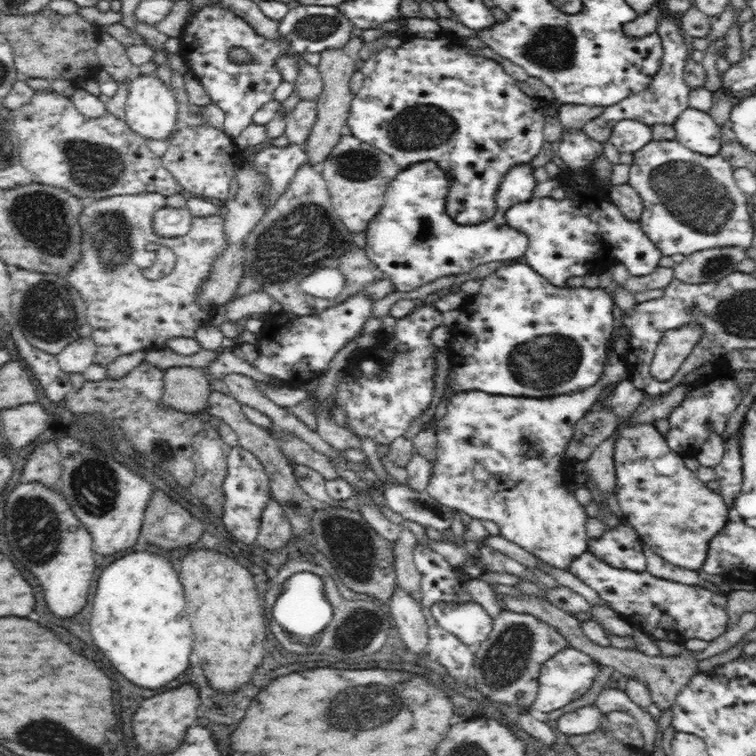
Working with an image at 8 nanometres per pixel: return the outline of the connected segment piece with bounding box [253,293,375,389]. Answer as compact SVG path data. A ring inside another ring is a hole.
M358 293L314 316L300 316L294 312L269 315L259 334L259 354L253 366L268 376L278 378L282 387L299 389L302 384L319 377L340 350L353 348L366 320L372 316L374 301L366 293Z

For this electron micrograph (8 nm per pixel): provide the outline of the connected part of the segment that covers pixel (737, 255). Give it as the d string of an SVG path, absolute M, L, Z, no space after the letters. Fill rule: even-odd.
M738 246L716 247L699 250L685 256L685 259L673 266L674 278L685 283L718 282L724 276L738 270L738 264L747 258L749 251Z

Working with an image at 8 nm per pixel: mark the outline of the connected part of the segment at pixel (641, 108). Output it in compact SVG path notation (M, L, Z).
M662 14L658 18L658 30L656 33L662 39L664 57L660 71L652 79L650 85L638 94L629 96L616 104L605 107L603 113L596 118L586 122L583 131L598 142L608 142L611 130L616 122L620 120L636 120L648 126L653 124L668 124L673 122L689 107L690 87L684 81L684 70L687 57L690 56L689 39L680 29L679 18L674 14Z

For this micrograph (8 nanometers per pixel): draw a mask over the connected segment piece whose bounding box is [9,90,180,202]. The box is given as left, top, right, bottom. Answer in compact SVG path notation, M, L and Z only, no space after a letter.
M51 90L35 91L34 98L28 104L9 113L13 132L20 141L21 165L31 172L34 183L63 188L86 202L124 194L137 195L140 192L159 192L167 197L179 191L179 182L164 167L161 158L150 151L147 139L108 111L100 118L88 118L76 110L70 97Z

